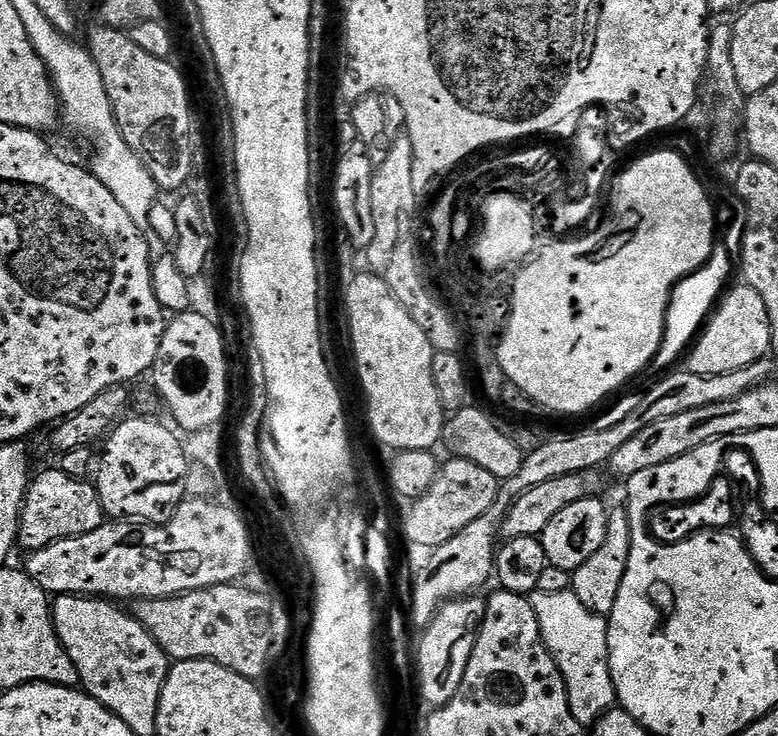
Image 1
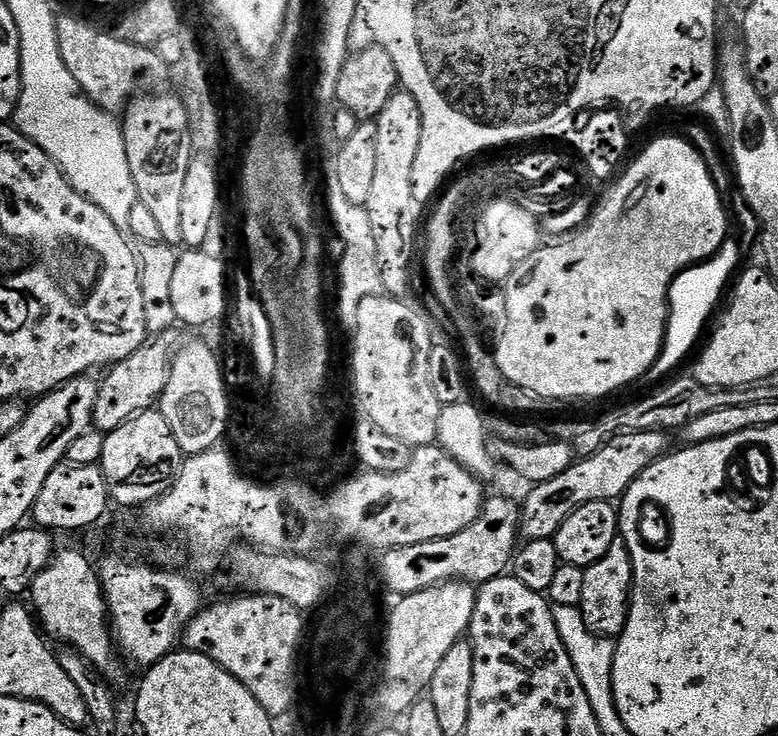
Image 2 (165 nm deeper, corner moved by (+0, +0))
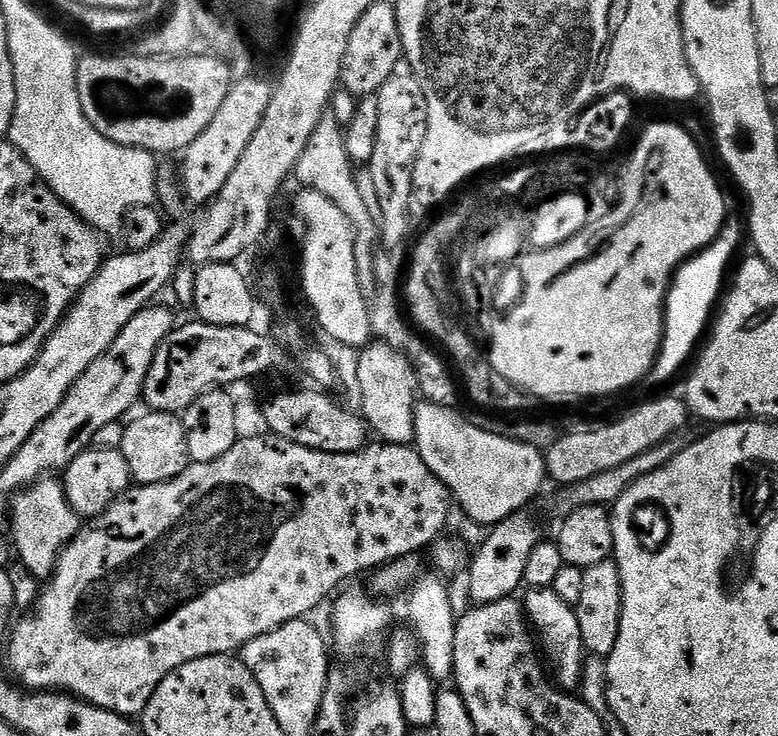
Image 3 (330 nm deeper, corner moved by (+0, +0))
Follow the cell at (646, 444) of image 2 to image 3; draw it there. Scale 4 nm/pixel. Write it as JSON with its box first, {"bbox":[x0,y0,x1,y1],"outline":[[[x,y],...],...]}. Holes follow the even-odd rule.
{"bbox":[466,510,542,605],"outline":[[[521,510],[515,516],[507,516],[501,524],[495,525],[489,531],[492,533],[485,538],[484,545],[477,550],[476,557],[473,560],[471,557],[466,573],[468,572],[468,592],[472,595],[473,605],[507,600],[515,597],[516,591],[522,588],[526,574],[526,558],[530,558],[530,550],[534,550],[534,546],[542,540],[535,522],[528,514]]]}

